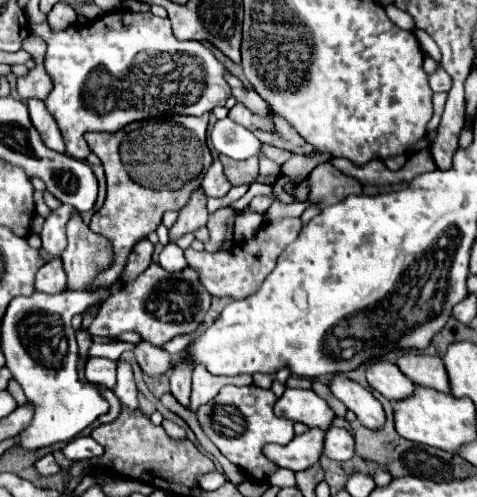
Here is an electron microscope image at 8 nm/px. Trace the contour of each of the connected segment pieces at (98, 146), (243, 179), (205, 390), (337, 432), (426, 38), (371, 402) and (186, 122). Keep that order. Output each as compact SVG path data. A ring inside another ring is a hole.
M124 130L120 132L88 132L84 138L90 146L90 150L102 160L102 166L106 168L106 180L108 180L108 196L104 206L92 216L90 220L90 230L104 236L110 244L112 244L112 252L114 252L114 260L110 264L110 268L106 268L104 272L100 272L100 276L96 276L96 280L92 282L92 288L88 288L90 292L98 292L102 288L110 288L122 274L124 264L128 260L128 254L132 250L132 246L136 244L136 240L146 238L152 230L156 230L162 222L162 214L166 210L180 210L190 194L198 188L200 184L200 176L188 180L188 184L184 184L184 188L178 190L164 190L164 192L152 192L150 188L140 188L140 184L132 184L132 180L128 180L128 174L124 172L118 148L120 148L120 140L124 138Z
M220 156L222 166L224 166L224 174L230 180L230 184L246 184L246 182L254 182L254 178L258 176L258 158L252 156L248 160L232 160L228 156Z
M196 366L192 374L192 410L198 410L202 404L212 400L222 386L236 384L236 386L250 386L252 376L240 374L240 376L214 376L206 372L204 366Z
M328 428L324 436L324 454L338 462L350 460L354 456L354 438L344 428Z
M416 29L415 35L424 53L435 61L441 61L441 52L432 38L423 30Z
M334 374L330 380L330 390L332 394L348 408L356 414L356 418L372 430L378 430L384 426L384 410L382 404L370 394L370 390L366 390L364 386L360 386L358 382L350 380L344 374Z
M202 114L202 116L174 116L174 122L182 124L184 128L192 130L200 140L206 140L206 128L208 128L208 114Z

